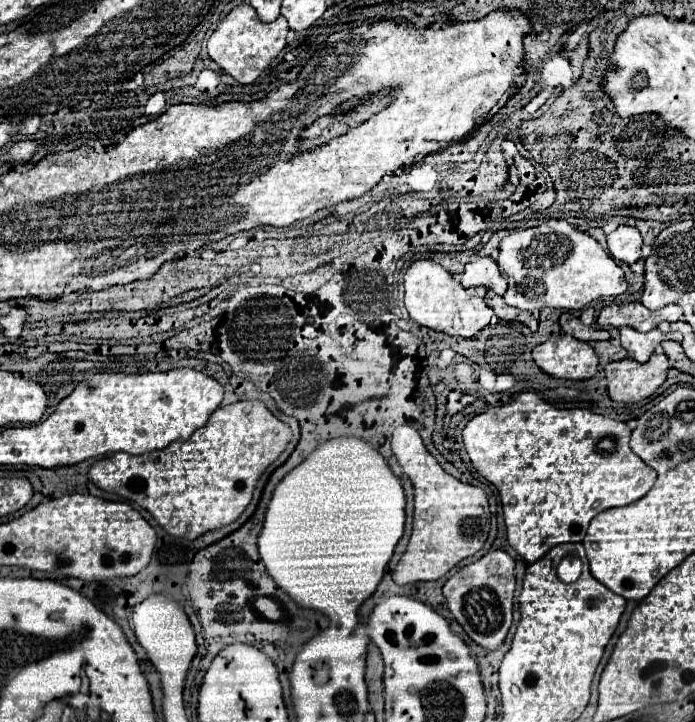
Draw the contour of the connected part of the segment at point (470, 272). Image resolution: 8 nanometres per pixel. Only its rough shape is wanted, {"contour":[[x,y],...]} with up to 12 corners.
{"contour":[[474,256],[462,286],[506,292],[506,280],[494,258]]}

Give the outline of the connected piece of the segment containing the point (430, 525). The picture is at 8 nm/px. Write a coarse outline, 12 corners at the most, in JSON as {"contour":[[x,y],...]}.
{"contour":[[412,426],[392,452],[414,486],[392,578],[438,580],[484,546],[482,488],[446,474]]}

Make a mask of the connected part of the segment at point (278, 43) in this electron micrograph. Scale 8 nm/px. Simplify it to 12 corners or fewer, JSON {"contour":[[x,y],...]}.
{"contour":[[242,2],[208,38],[208,56],[252,84],[286,46],[266,24]]}

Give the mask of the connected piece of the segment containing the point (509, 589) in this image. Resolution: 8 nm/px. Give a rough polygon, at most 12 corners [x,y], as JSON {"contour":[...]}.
{"contour":[[490,550],[444,584],[452,616],[486,650],[512,624],[514,558]]}

